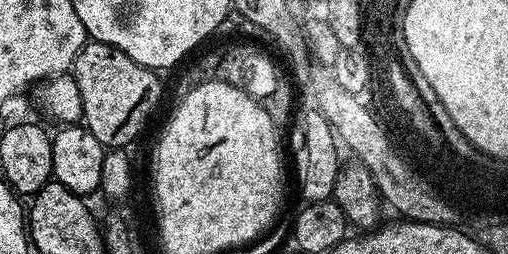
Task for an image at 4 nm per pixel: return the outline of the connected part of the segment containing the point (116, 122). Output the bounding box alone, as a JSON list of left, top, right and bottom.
[74,42,160,150]

